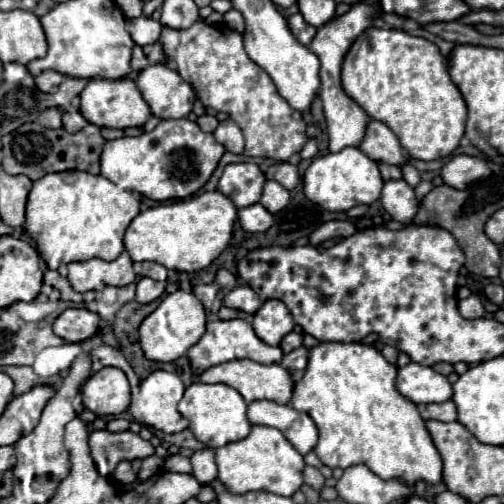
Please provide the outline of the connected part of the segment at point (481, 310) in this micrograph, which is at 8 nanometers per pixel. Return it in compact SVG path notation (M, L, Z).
M471 294L465 300L459 300L459 312L463 318L481 318L485 314L485 306L479 300L479 296Z

